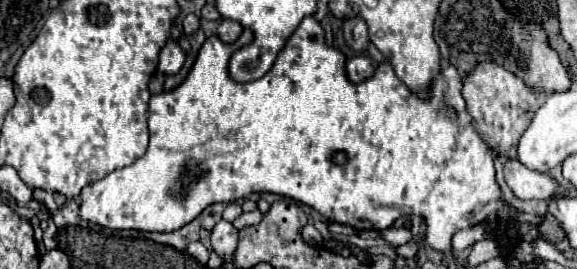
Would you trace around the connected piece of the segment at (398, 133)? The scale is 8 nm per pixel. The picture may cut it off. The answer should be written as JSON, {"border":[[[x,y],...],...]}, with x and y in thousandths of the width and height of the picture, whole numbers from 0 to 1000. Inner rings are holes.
{"border":[[[534,59],[520,82],[520,97],[513,104],[513,119],[503,134],[499,164],[492,171],[492,186],[482,201],[482,223],[475,230],[475,245],[464,260],[461,283],[454,283],[451,297],[440,305],[426,305],[416,312],[409,297],[399,290],[395,275],[395,230],[399,208],[409,178],[430,164],[437,149],[437,119],[423,112],[416,126],[416,141],[399,171],[388,164],[378,134],[364,134],[357,141],[357,156],[350,164],[343,216],[326,275],[326,290],[305,320],[295,342],[277,342],[267,349],[260,364],[260,446],[256,446],[256,476],[260,476],[260,535],[250,580],[243,580],[232,610],[218,617],[218,625],[205,625],[198,639],[191,639],[184,662],[153,684],[149,699],[142,699],[139,714],[139,803],[153,825],[163,825],[170,840],[187,840],[194,855],[243,855],[243,862],[302,862],[312,855],[315,840],[329,833],[357,766],[367,766],[374,751],[409,751],[416,736],[426,736],[437,714],[471,714],[482,729],[499,729],[520,758],[530,758],[537,773],[544,773],[548,788],[555,788],[562,810],[586,825],[586,833],[600,833],[610,840],[614,855],[666,855],[672,840],[679,840],[686,825],[690,803],[707,803],[711,796],[728,796],[731,810],[738,810],[738,833],[745,840],[749,825],[749,855],[745,855],[745,914],[763,929],[763,937],[780,937],[780,885],[790,855],[801,848],[815,848],[835,825],[853,825],[860,833],[860,877],[863,900],[891,922],[898,900],[898,877],[891,870],[891,855],[884,855],[884,825],[863,825],[860,818],[860,781],[873,758],[867,699],[860,684],[856,662],[856,610],[853,610],[853,572],[842,550],[842,535],[835,528],[835,513],[828,506],[821,454],[808,409],[808,379],[801,364],[801,283],[794,275],[794,260],[787,245],[773,245],[766,253],[766,268],[759,268],[759,283],[752,283],[749,320],[745,320],[745,364],[728,364],[721,342],[714,342],[711,327],[704,327],[704,312],[697,312],[697,297],[690,297],[690,283],[683,275],[683,253],[672,223],[659,230],[648,283],[627,312],[607,312],[600,290],[600,216],[589,186],[568,171],[562,156],[562,112],[558,97],[548,82],[548,67]],[[586,565],[596,565],[603,580],[603,595],[596,610],[582,610],[579,580]]]}

